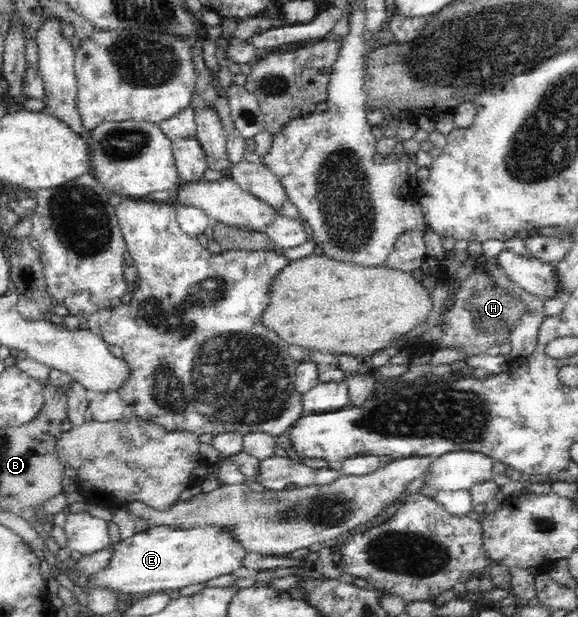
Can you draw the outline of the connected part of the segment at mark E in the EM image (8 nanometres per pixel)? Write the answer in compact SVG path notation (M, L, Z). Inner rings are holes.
M154 526L144 530L133 537L121 540L114 547L114 557L108 569L100 571L89 577L89 585L85 587L98 587L120 593L152 593L152 591L170 591L182 589L194 583L204 583L228 573L234 573L245 563L249 551L237 539L237 536L227 527L200 527L200 528L172 528L167 526Z

